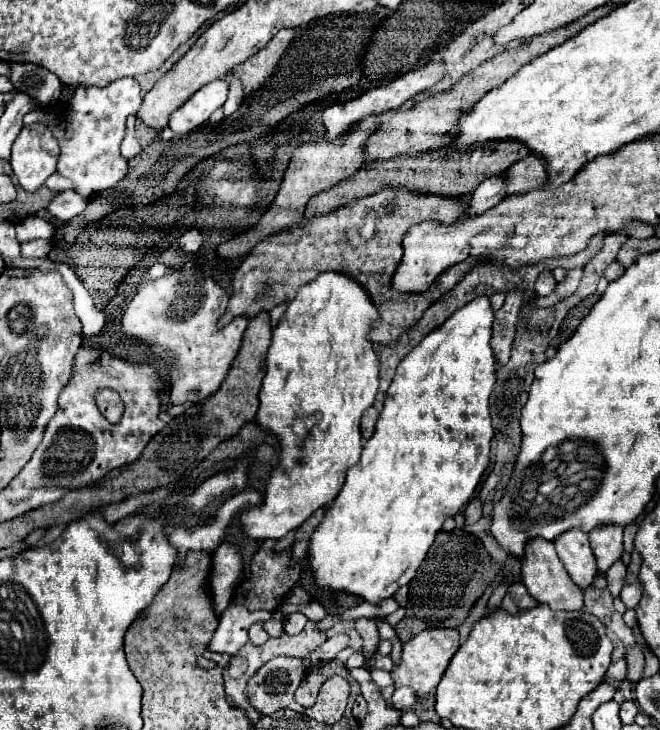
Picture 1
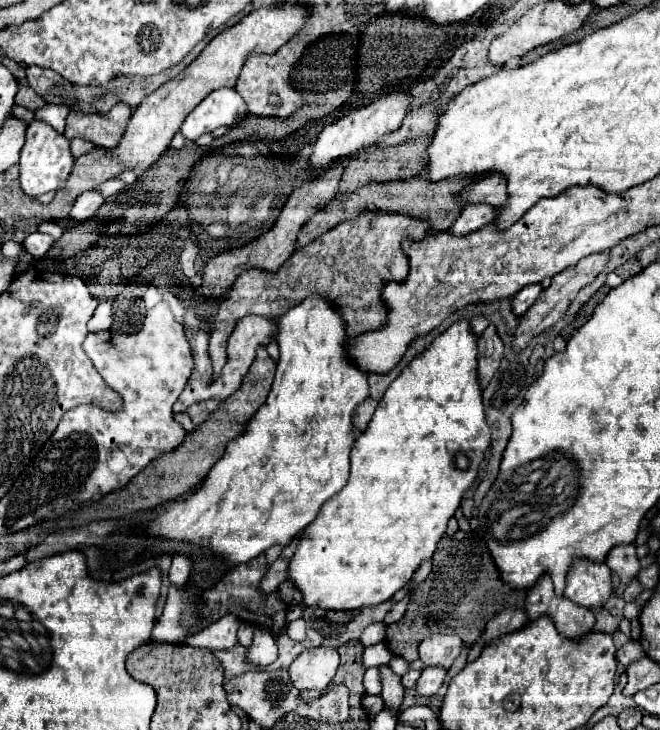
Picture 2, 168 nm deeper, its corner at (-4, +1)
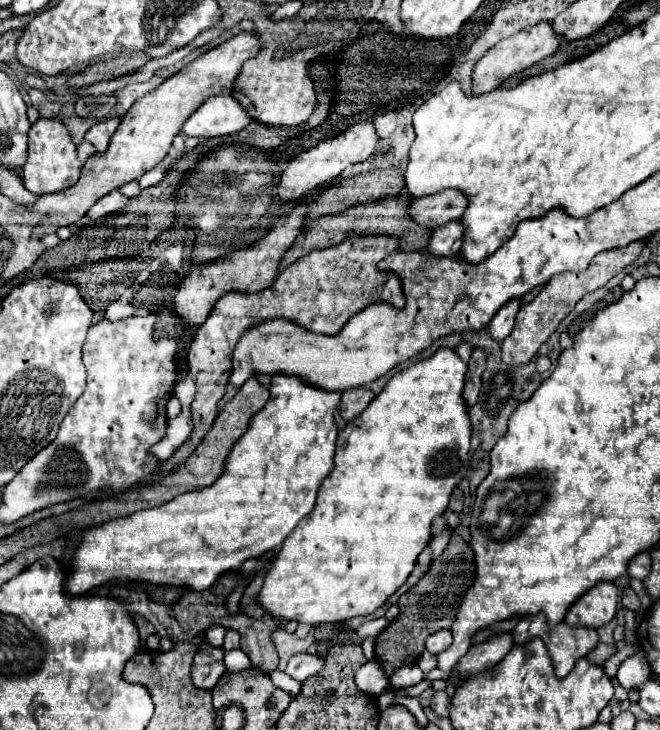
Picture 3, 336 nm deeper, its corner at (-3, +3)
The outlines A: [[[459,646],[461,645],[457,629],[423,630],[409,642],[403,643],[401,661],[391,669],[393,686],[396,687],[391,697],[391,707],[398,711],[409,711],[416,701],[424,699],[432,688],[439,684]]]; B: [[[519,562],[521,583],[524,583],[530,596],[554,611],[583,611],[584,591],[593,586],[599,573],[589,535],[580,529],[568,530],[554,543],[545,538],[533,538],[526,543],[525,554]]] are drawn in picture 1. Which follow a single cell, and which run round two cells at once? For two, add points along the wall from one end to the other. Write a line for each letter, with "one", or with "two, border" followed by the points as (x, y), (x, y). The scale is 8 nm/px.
A: two, border (396, 687), (409, 685), (419, 699)
B: two, border (554, 543), (555, 553), (566, 575), (583, 591)

